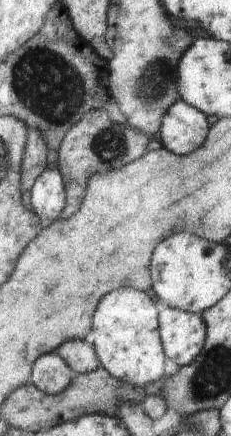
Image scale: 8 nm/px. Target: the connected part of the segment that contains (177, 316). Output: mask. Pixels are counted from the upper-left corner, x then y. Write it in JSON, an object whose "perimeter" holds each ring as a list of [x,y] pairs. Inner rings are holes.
{"perimeter":[[[160,306],[159,336],[173,368],[193,363],[205,347],[208,330],[204,318],[186,310]]]}

